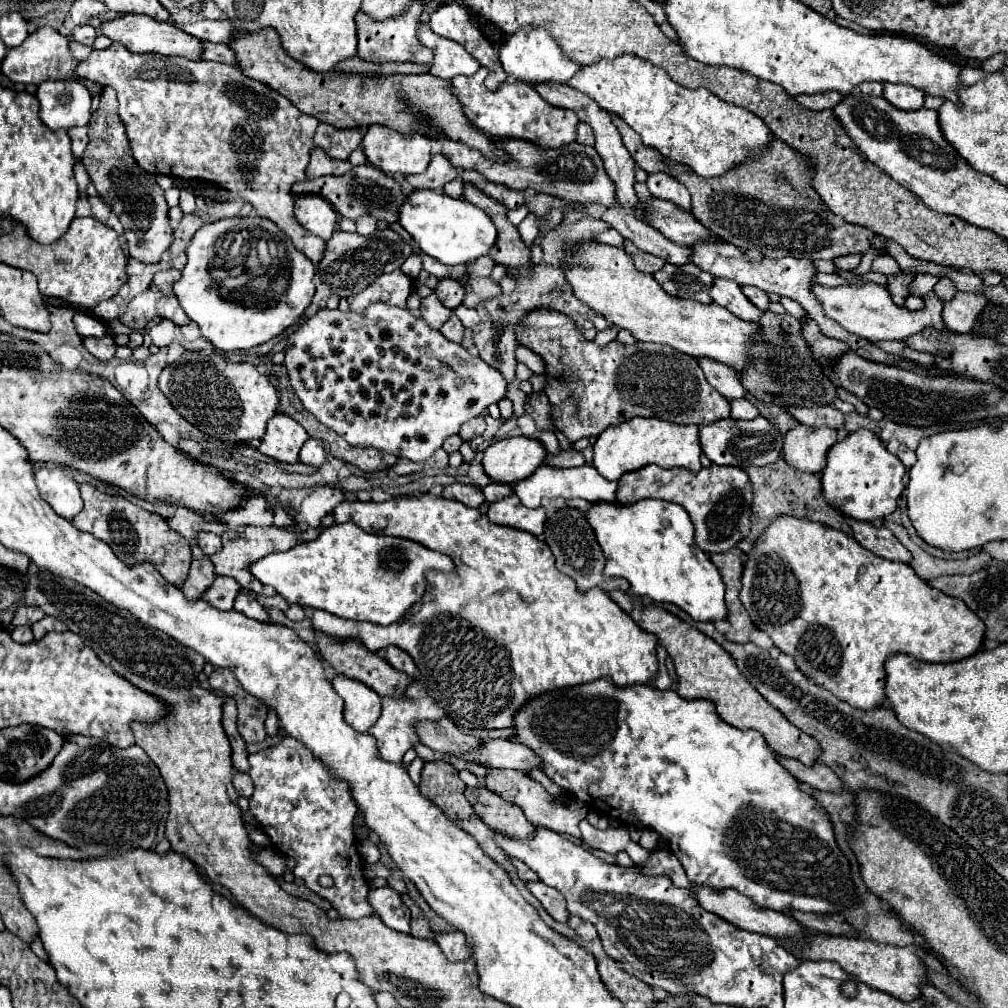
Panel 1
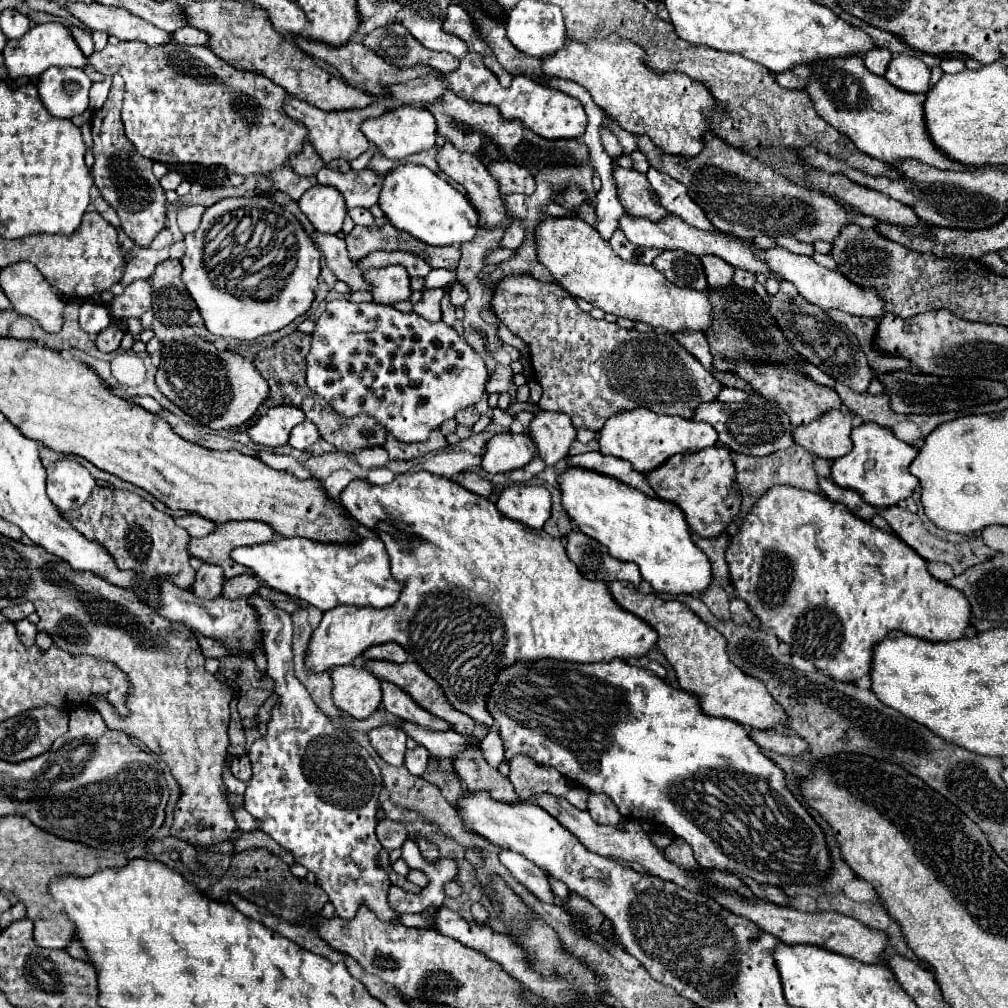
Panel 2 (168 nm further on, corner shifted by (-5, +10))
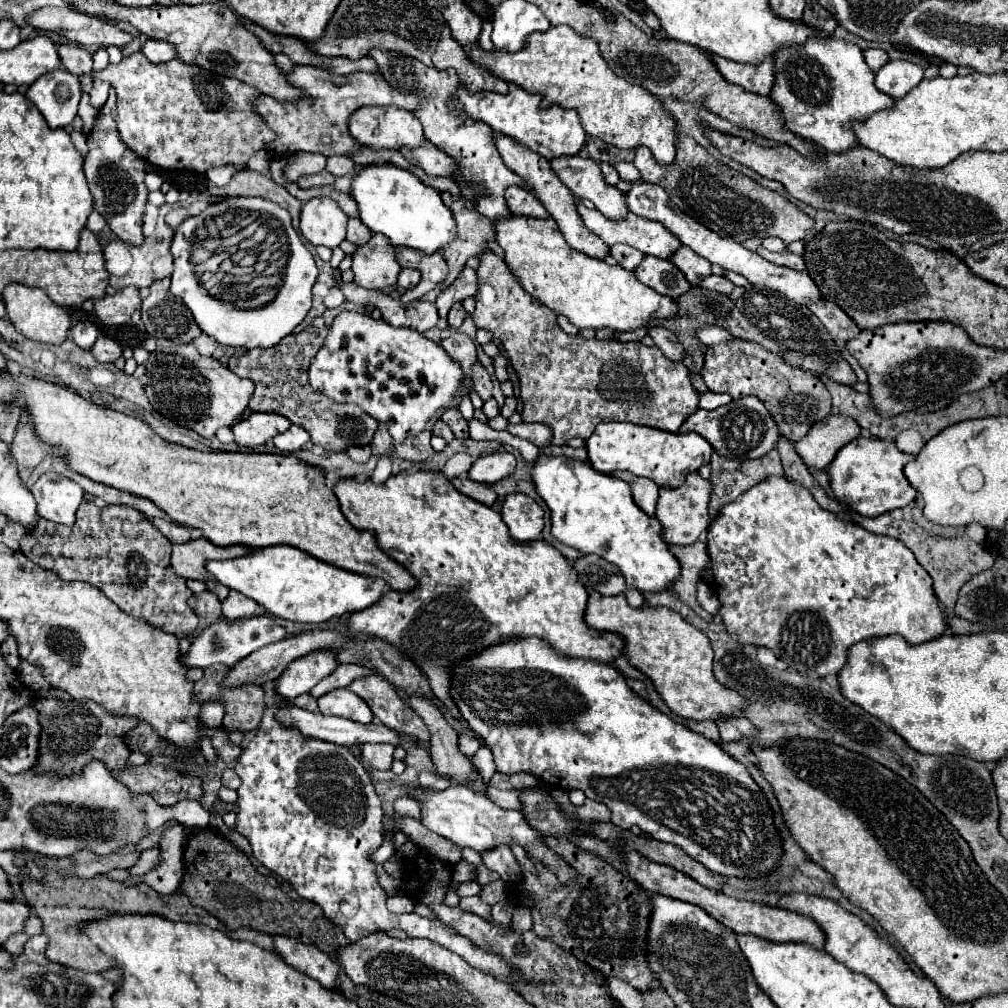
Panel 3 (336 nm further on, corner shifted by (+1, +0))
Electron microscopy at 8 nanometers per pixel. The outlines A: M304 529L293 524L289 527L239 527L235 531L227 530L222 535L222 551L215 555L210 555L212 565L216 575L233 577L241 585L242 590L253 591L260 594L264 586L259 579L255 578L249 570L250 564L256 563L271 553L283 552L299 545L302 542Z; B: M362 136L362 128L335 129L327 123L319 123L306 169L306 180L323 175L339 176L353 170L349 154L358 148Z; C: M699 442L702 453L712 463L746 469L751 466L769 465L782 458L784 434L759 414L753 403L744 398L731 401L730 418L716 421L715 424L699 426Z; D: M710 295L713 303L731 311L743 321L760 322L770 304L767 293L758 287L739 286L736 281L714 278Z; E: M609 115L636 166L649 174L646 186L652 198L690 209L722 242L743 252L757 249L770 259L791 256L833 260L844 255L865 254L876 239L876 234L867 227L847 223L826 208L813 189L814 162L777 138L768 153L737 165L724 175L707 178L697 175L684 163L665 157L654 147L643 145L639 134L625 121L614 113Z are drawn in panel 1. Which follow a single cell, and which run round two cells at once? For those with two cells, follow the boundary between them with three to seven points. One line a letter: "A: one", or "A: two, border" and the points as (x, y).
A: one
B: two, border (314, 147), (320, 146), (333, 157), (347, 159)
C: two, border (760, 414), (750, 420), (730, 418)
D: two, border (741, 286), (742, 292), (757, 307), (764, 311)
E: two, border (649, 174), (660, 171), (676, 178), (688, 190), (690, 197), (689, 208)

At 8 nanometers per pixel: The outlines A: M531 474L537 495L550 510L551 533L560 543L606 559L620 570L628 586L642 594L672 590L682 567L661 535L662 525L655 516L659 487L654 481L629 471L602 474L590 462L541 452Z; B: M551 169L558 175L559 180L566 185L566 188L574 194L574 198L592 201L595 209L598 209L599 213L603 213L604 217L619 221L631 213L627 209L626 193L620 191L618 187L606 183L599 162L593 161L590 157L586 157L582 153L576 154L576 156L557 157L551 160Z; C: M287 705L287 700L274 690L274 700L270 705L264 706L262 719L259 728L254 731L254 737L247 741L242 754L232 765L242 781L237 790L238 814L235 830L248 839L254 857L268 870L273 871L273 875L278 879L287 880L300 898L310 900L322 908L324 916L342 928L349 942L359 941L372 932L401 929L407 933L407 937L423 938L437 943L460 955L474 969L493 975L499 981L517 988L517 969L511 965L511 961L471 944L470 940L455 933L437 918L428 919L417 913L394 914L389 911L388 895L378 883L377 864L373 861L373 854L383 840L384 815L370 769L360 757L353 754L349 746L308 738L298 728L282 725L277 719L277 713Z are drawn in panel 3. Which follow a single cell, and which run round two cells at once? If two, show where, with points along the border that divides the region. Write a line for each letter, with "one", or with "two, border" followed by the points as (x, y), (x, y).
A: two, border (610, 476), (624, 480), (629, 485), (633, 501), (645, 512), (654, 516)
B: one
C: one

